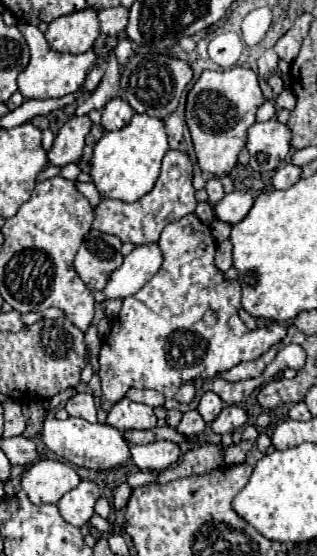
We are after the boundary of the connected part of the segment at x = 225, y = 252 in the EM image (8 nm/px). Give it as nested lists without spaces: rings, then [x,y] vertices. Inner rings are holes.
[[[224,241],[224,243],[218,245],[214,263],[222,273],[226,273],[232,267],[232,245],[230,245],[230,241]]]

